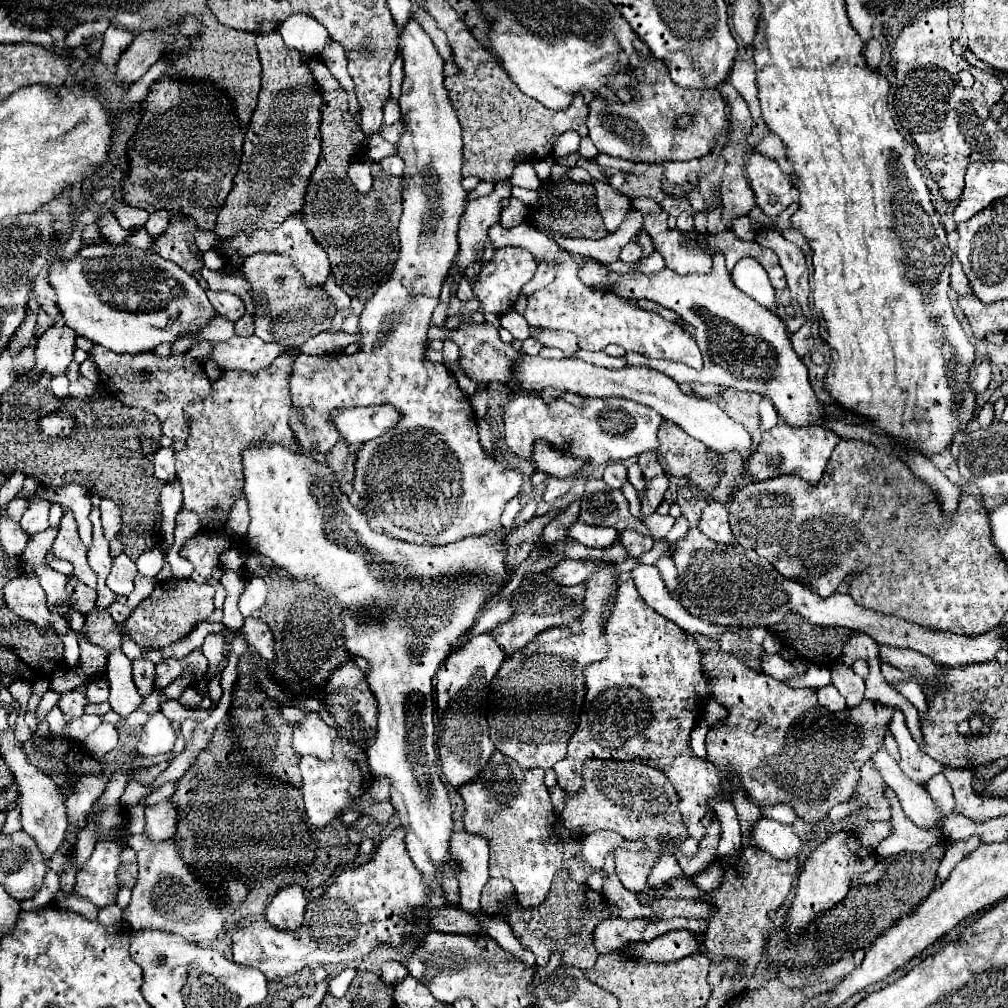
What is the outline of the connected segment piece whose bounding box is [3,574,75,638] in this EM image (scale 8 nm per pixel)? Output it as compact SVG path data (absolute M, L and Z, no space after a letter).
M23 574L7 582L3 588L3 594L5 594L7 608L11 608L15 614L19 614L29 622L35 622L39 628L45 628L47 624L51 624L53 630L59 634L59 638L68 632L75 633L59 614L49 612L45 604L45 592L39 586L39 580L35 574Z

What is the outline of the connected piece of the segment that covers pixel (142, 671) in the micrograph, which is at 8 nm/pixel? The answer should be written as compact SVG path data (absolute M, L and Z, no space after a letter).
M149 658L133 660L133 680L135 680L135 686L141 696L149 696L155 690L153 688L153 678L155 678L153 670L155 670L155 666Z

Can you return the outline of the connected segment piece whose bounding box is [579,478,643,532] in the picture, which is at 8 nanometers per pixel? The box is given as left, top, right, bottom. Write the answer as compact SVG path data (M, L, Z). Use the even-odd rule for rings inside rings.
M597 478L587 480L585 494L581 500L583 502L581 502L579 520L583 520L585 524L613 526L619 532L627 528L633 528L633 530L643 528L643 524L639 526L639 522L631 516L629 504L621 494L621 490L609 488L603 480L597 480ZM597 486L603 486L603 488L597 488Z

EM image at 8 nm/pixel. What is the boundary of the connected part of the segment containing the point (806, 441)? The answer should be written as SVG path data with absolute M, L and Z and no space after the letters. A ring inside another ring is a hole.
M775 426L767 432L763 432L763 438L755 452L743 462L743 474L749 476L753 482L769 480L773 476L781 474L797 474L803 480L815 484L823 476L823 468L827 466L827 460L831 456L831 450L841 438L827 426L805 426L805 428L793 428L793 426Z

